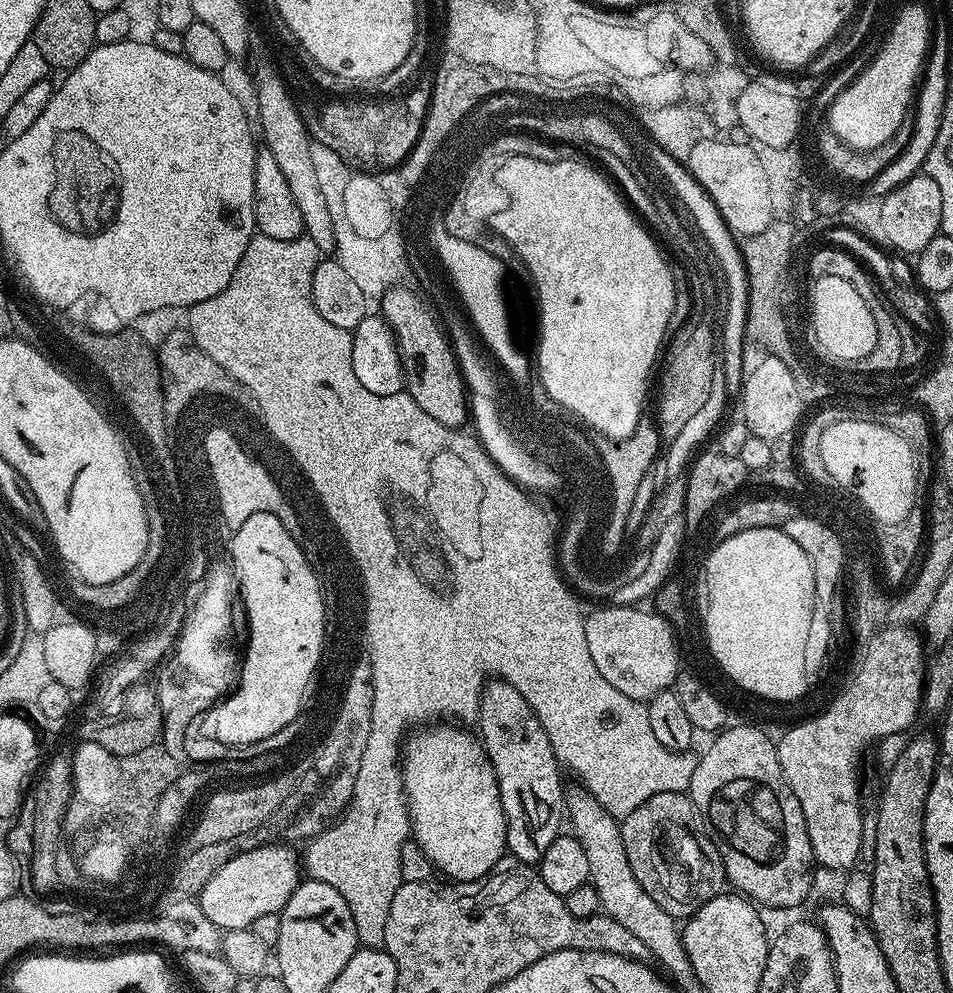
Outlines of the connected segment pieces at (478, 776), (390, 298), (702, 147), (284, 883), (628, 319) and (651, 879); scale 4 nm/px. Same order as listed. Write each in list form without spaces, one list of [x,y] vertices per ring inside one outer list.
[[[436,728],[433,732],[420,732],[416,737],[407,741],[402,752],[402,767],[404,769],[404,796],[408,799],[408,817],[412,819],[411,839],[425,852],[426,858],[432,863],[437,873],[445,872],[447,879],[452,882],[466,880],[480,880],[493,871],[506,852],[506,818],[502,810],[502,798],[498,790],[498,778],[492,769],[492,763],[484,752],[484,745],[475,735],[468,732],[459,732],[456,728]]]
[[[408,286],[387,288],[384,295],[379,297],[378,304],[379,315],[384,317],[396,339],[408,396],[414,398],[414,402],[418,402],[418,406],[422,406],[430,418],[438,418],[438,422],[448,428],[459,429],[464,423],[467,425],[470,420],[468,394],[456,355],[441,321],[432,317],[423,298],[411,292]]]
[[[727,142],[698,144],[695,151],[692,151],[687,169],[716,204],[731,232],[735,228],[740,228],[740,232],[760,232],[760,228],[768,222],[770,205],[766,171],[757,167],[751,152],[744,151],[742,146]]]
[[[284,842],[274,843],[231,858],[202,886],[198,897],[202,914],[224,932],[251,928],[254,918],[262,918],[262,914],[279,914],[302,882],[302,864],[292,848]]]
[[[512,156],[512,202],[504,204],[504,220],[496,220],[495,235],[499,239],[504,239],[520,255],[520,260],[528,267],[528,272],[532,275],[532,284],[536,287],[540,316],[538,312],[538,347],[535,349],[534,359],[538,369],[538,384],[543,395],[565,413],[573,412],[581,420],[579,421],[581,425],[589,424],[594,431],[601,432],[599,434],[601,437],[617,441],[630,438],[630,434],[634,434],[638,426],[640,417],[645,415],[644,395],[648,392],[648,375],[651,374],[652,367],[654,367],[653,372],[657,367],[666,322],[670,322],[670,314],[674,310],[677,277],[672,276],[671,270],[668,269],[668,264],[664,261],[665,253],[663,251],[660,253],[656,249],[659,248],[657,241],[650,239],[644,224],[637,219],[633,209],[622,199],[621,193],[608,180],[607,182],[590,165],[583,164],[580,160],[549,158],[546,161],[536,161],[534,158]]]
[[[667,792],[646,798],[642,806],[631,809],[623,817],[620,837],[626,846],[626,858],[630,858],[630,870],[634,870],[634,878],[638,878],[638,886],[673,918],[693,916],[703,904],[725,891],[724,863],[702,827],[691,796]]]

